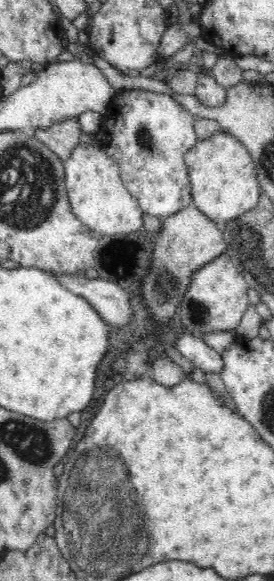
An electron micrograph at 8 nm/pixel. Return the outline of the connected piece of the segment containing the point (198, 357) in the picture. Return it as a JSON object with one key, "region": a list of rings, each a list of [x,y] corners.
{"region":[[[183,333],[181,337],[175,341],[175,348],[183,357],[187,357],[195,367],[199,367],[201,371],[220,373],[224,363],[221,354],[215,351],[203,339],[192,337],[189,333]]]}

